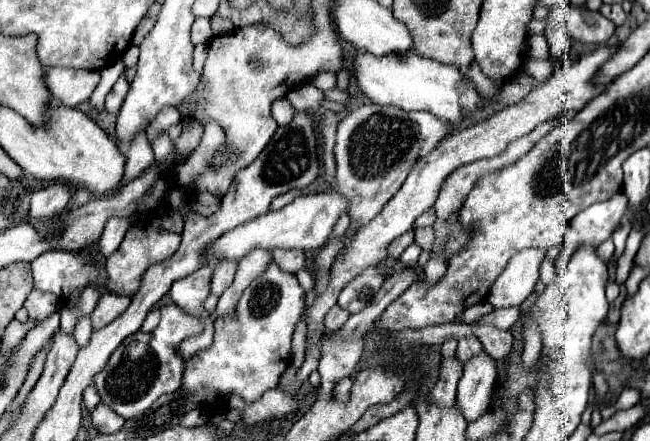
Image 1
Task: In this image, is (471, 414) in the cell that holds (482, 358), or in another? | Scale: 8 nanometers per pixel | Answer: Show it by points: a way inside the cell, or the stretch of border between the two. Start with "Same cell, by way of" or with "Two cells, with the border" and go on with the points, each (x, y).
Same cell, by way of (485, 385)

